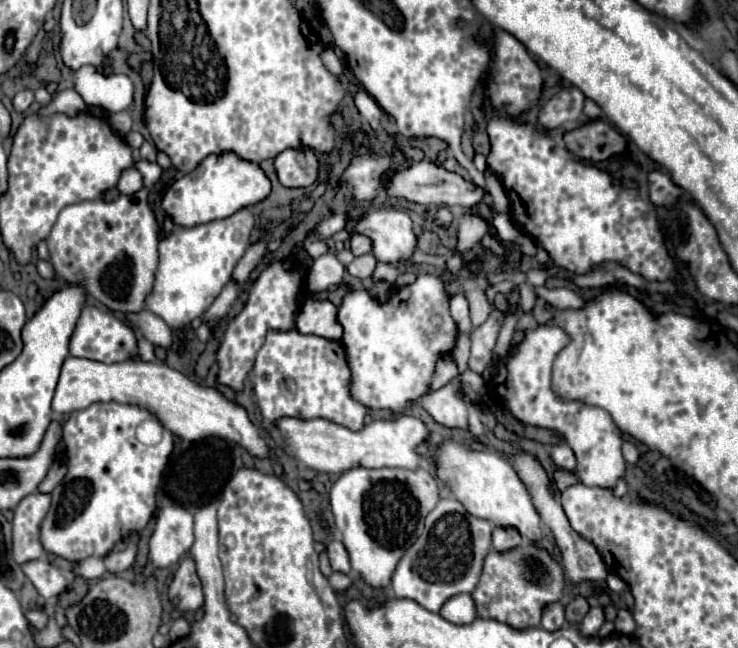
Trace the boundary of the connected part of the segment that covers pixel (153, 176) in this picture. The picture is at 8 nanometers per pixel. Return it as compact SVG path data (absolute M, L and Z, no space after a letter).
M138 161L136 167L142 171L146 187L150 187L150 185L157 183L163 173L162 167L160 167L156 162Z

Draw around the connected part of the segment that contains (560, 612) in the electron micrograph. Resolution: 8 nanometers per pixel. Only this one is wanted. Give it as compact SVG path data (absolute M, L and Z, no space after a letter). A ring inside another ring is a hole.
M554 601L554 603L548 603L544 609L542 609L542 623L540 623L546 631L556 631L558 627L564 627L566 625L566 619L564 619L564 607L560 601Z

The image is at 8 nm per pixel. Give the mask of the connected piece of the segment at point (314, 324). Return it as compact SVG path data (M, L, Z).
M309 298L302 305L296 317L296 329L300 333L318 335L332 341L342 337L342 327L334 323L336 307L330 301Z

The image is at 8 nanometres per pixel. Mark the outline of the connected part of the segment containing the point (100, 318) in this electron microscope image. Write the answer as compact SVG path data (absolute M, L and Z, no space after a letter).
M86 305L82 309L82 315L80 315L78 323L76 323L76 331L70 339L70 355L100 361L100 363L126 361L132 355L136 355L136 337L134 337L134 331L128 329L110 311L104 311L96 305Z

